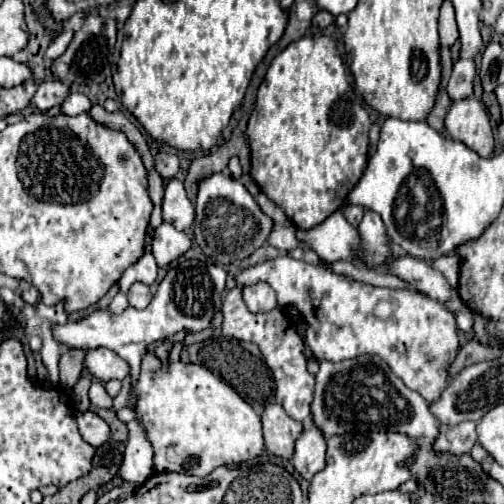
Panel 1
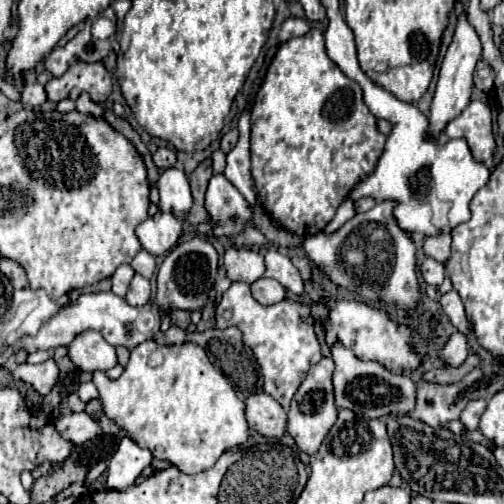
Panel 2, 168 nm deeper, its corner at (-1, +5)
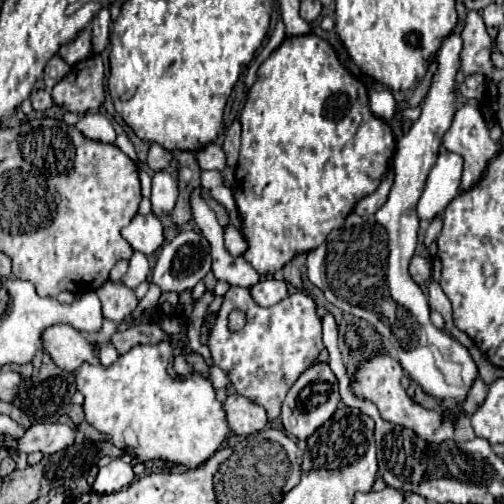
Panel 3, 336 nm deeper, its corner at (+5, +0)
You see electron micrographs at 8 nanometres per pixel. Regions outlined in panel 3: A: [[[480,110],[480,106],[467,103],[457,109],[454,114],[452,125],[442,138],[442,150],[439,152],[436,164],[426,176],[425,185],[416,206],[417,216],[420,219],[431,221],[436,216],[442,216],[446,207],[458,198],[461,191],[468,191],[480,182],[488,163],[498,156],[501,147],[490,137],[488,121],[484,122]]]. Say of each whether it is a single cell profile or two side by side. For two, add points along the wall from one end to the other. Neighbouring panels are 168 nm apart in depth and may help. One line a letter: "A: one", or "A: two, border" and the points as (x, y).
A: two, border (442, 149), (455, 152), (462, 159), (461, 190)

